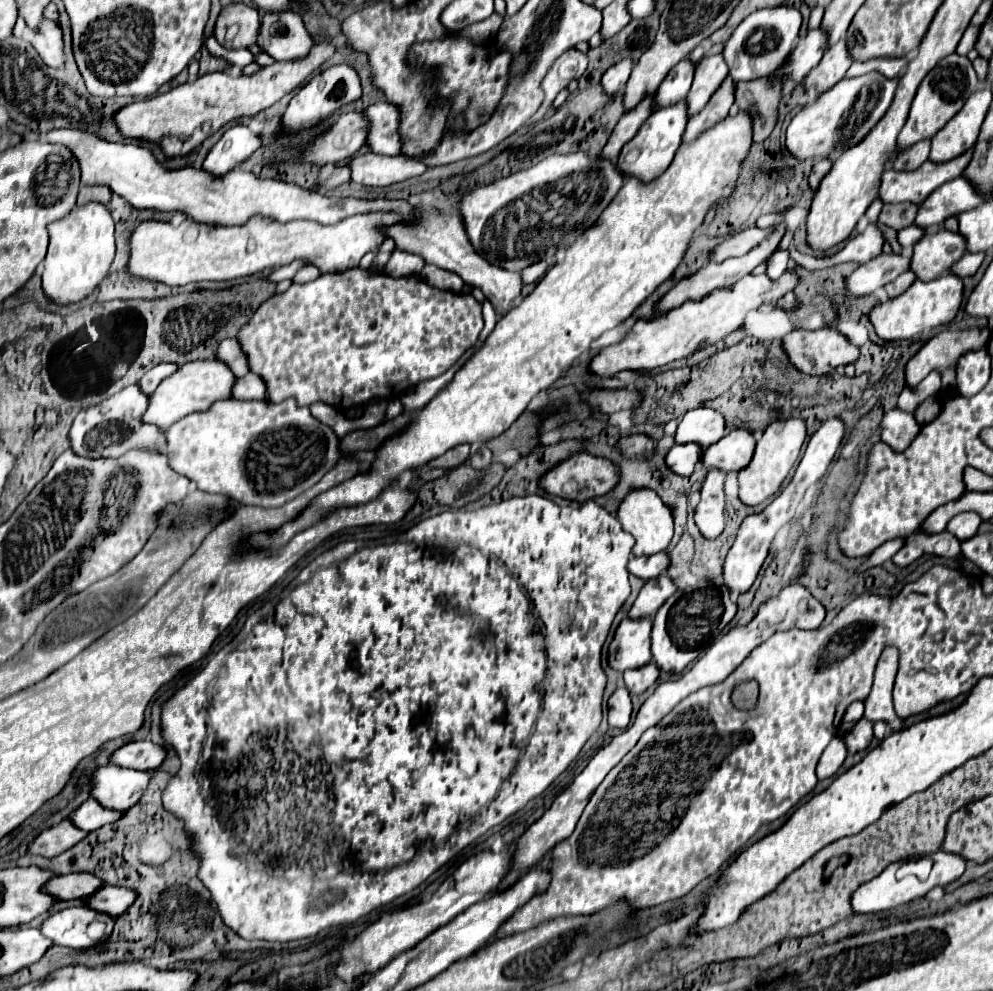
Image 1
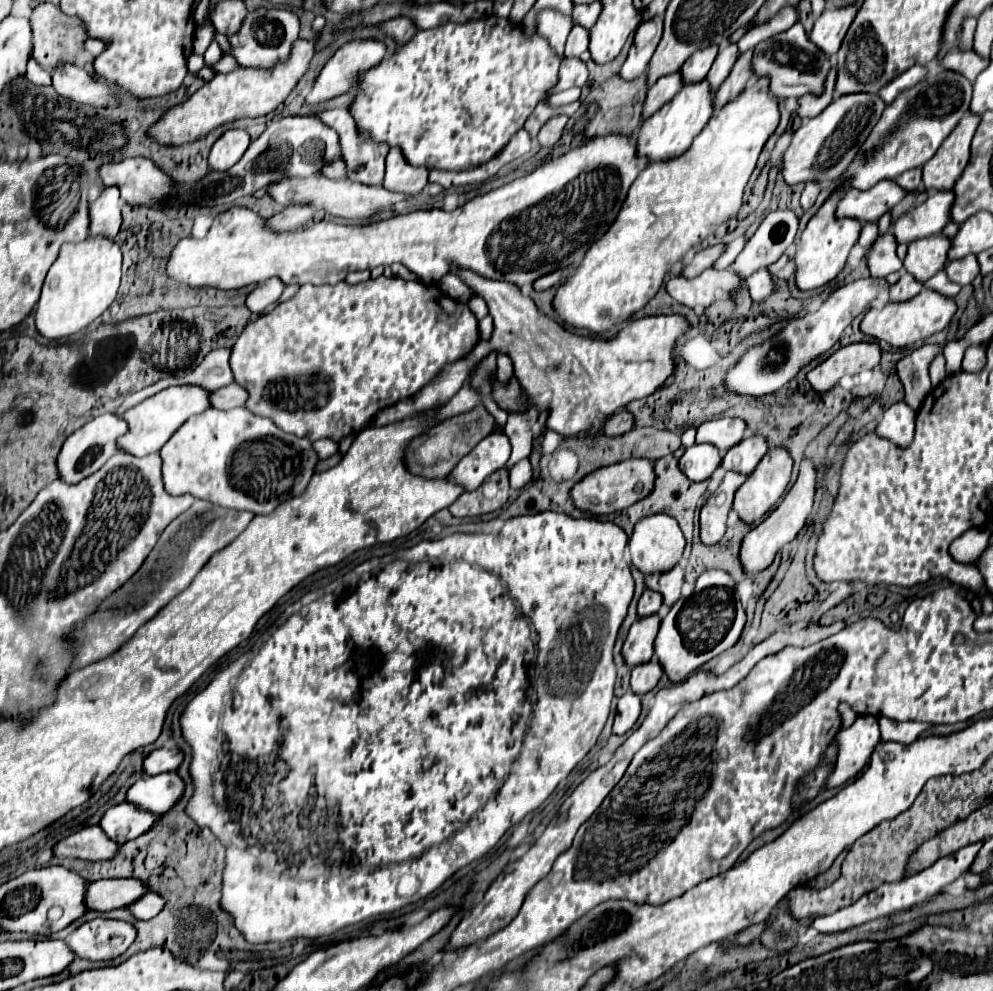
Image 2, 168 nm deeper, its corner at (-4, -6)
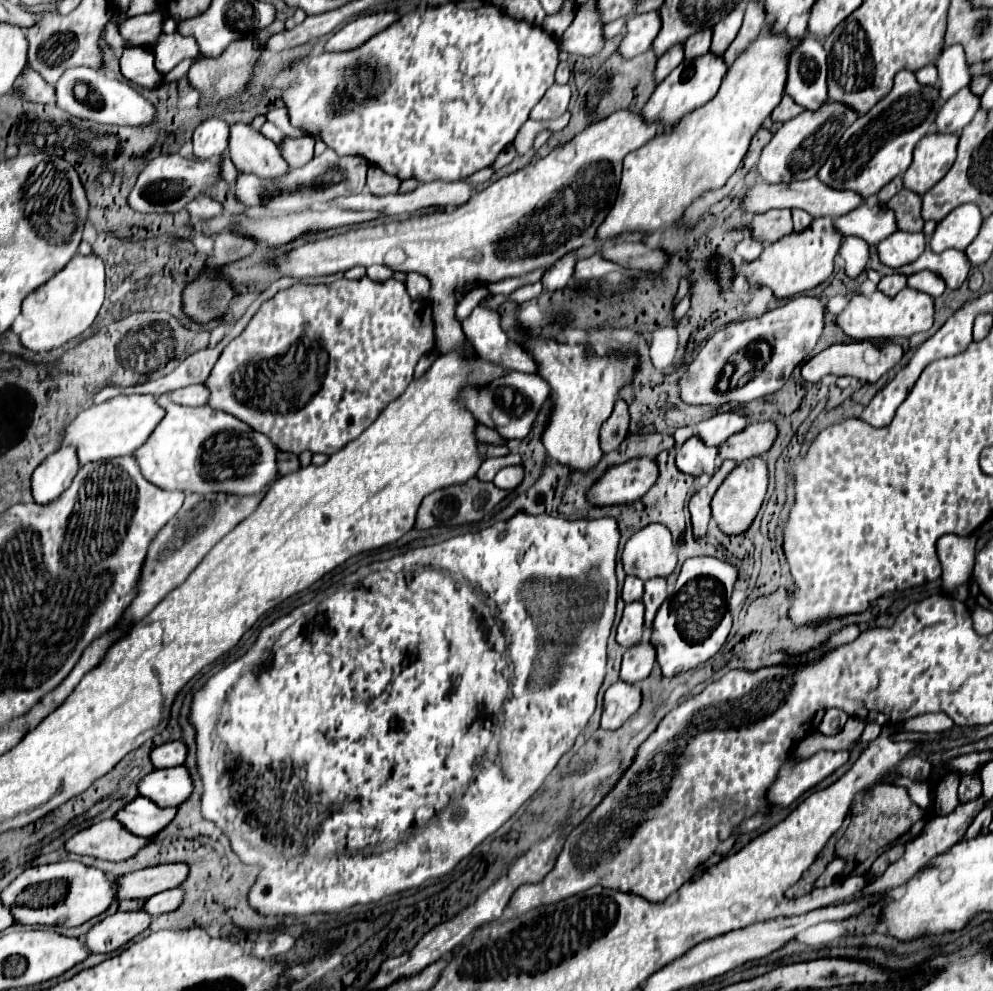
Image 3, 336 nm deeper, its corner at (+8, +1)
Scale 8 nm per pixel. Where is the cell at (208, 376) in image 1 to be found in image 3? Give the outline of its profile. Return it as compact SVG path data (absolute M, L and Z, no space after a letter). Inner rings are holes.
M118 395L110 401L104 401L102 405L92 405L90 409L82 411L72 423L68 423L68 427L64 429L60 447L74 445L80 467L86 463L102 461L102 459L132 455L140 445L146 443L146 439L162 421L162 417L164 417L164 409L156 405L156 397Z

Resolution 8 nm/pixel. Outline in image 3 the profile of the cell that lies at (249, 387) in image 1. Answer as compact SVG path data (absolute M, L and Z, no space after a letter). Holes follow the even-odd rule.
M190 385L190 387L182 387L182 389L176 389L170 393L170 399L178 405L190 405L190 407L196 407L196 405L206 405L206 399L208 399L208 391L206 387L202 385Z

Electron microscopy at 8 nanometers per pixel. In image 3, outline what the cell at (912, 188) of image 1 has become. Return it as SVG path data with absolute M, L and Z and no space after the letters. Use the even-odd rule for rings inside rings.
M758 179L742 197L742 209L744 215L748 219L752 219L754 215L762 215L770 209L804 209L808 211L812 217L832 217L838 219L846 213L850 213L852 209L856 209L862 203L862 197L858 193L852 191L834 191L830 187L826 187L820 179L806 179L802 183L794 181L794 183L778 183L778 185L770 185L764 183L762 179Z

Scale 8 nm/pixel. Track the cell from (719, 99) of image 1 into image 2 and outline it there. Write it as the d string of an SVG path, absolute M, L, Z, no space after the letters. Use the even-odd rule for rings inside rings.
M752 50L738 56L730 76L726 78L726 82L720 86L720 90L714 96L714 108L722 108L730 100L734 100L738 94L742 94L742 90L746 88L746 82L752 78L750 58L752 58Z

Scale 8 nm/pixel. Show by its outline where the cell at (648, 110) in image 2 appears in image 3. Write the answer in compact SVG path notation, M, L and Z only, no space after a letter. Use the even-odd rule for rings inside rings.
M680 43L680 47L672 47L670 51L666 51L660 59L658 59L658 67L656 67L656 81L664 81L672 69L676 69L682 61L684 61L684 51L682 51L684 43Z

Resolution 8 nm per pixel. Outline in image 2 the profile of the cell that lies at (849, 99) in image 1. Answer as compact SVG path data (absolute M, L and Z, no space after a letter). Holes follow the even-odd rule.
M844 94L838 96L826 110L822 110L816 118L806 118L802 126L796 130L792 144L784 152L784 164L782 174L788 184L798 182L830 182L840 178L848 166L850 160L856 158L858 150L862 148L862 142L870 136L870 130L880 120L882 112L886 108L886 102L878 94Z

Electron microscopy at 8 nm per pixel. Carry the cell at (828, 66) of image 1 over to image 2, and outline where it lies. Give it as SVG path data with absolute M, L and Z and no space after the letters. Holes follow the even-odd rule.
M836 64L830 68L830 78L826 78L826 90L822 94L804 94L802 98L798 98L798 110L796 112L802 118L818 116L832 102L834 82L836 82Z

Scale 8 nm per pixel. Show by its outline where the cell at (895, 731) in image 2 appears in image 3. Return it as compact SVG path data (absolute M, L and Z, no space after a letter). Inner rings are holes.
M926 713L908 719L898 727L898 731L922 731L922 733L942 733L954 727L954 721L944 713Z

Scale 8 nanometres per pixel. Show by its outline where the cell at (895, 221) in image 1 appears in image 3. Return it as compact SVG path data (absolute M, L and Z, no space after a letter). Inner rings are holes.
M910 189L898 191L898 195L894 195L888 201L888 207L892 211L896 211L898 229L902 229L902 231L922 231L924 219L920 215L920 205L922 205L920 195L912 193Z

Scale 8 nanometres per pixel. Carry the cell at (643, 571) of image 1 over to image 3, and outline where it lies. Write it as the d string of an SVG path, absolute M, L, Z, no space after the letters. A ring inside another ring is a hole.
M650 579L644 583L646 591L644 591L644 605L646 605L646 617L644 617L644 625L646 629L652 627L654 615L658 611L658 607L664 603L666 599L666 579Z

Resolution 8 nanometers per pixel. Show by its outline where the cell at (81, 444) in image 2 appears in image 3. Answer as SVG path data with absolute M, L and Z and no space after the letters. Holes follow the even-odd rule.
M64 447L54 451L32 475L32 499L38 505L52 503L52 499L58 499L58 495L62 495L62 491L70 487L76 473L76 449Z

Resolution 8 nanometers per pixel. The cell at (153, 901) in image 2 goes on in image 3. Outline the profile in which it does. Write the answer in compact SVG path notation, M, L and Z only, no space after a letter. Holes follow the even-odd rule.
M168 889L162 891L154 897L150 897L144 905L144 911L148 911L150 915L162 915L162 913L172 913L182 905L184 899L184 891L182 889Z

